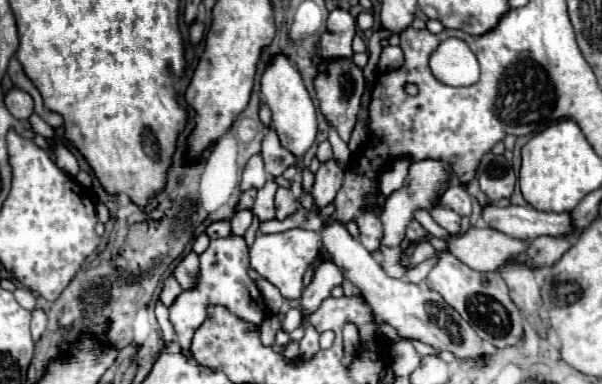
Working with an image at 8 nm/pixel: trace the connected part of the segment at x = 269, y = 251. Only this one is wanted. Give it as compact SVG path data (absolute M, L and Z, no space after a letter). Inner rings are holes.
M289 229L275 235L261 235L251 247L251 267L269 283L273 283L285 299L301 299L303 275L319 255L319 241L321 237L307 229Z

